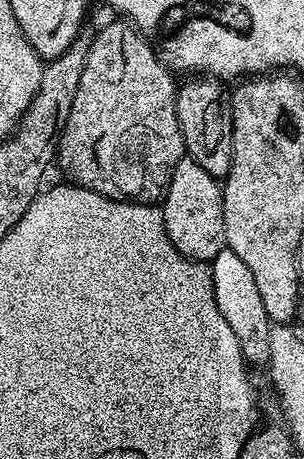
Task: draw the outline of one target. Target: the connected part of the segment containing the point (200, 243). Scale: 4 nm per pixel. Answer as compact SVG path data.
M182 161L176 166L170 177L168 194L162 200L162 210L170 241L187 259L211 261L225 250L224 193L221 184L206 173L202 165Z

